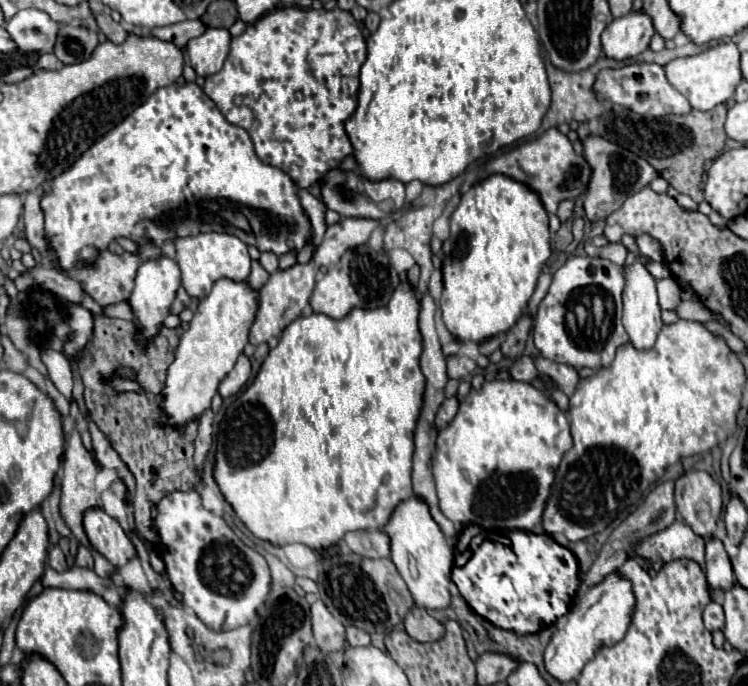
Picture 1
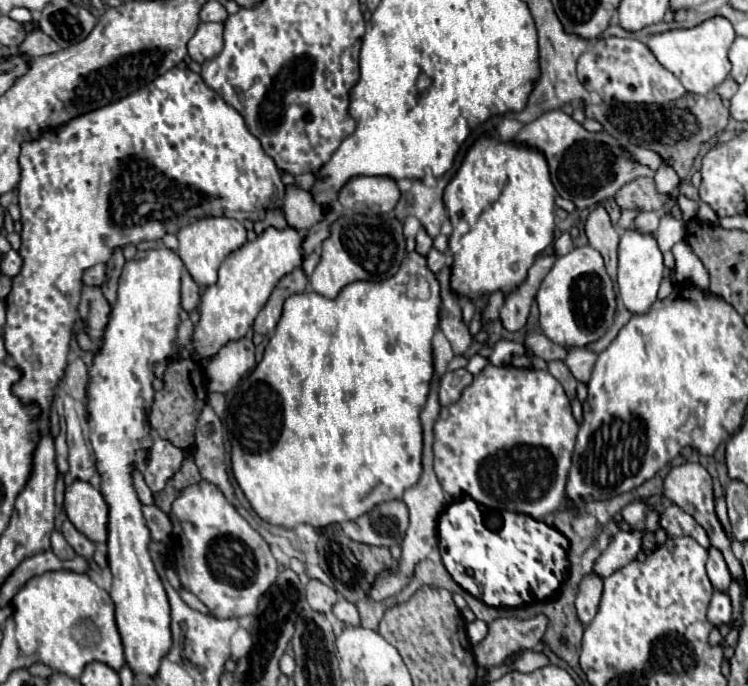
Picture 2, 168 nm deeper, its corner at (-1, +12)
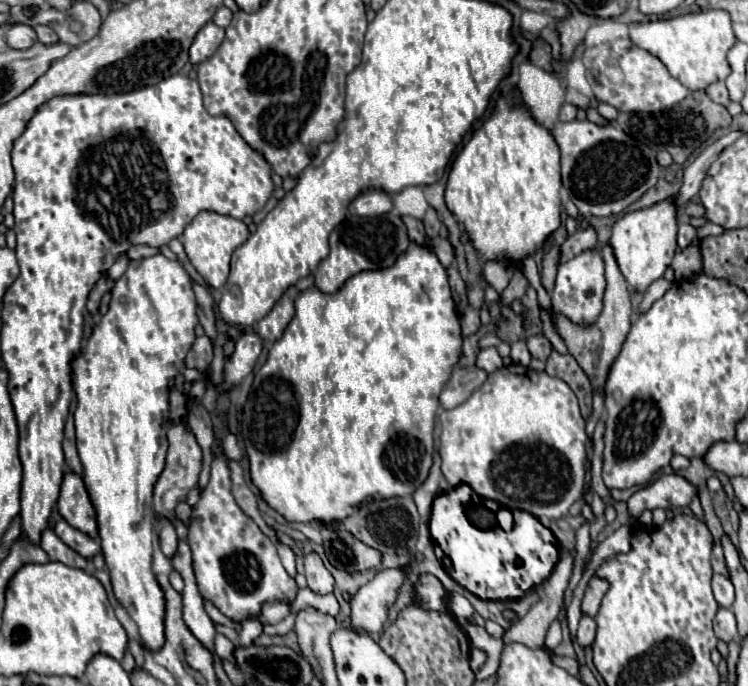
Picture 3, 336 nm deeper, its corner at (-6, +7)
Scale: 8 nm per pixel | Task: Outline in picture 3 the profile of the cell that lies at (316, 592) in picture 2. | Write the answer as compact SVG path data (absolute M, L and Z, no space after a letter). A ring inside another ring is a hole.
M308 553L304 557L304 567L306 567L308 589L312 589L316 595L326 595L334 591L334 577L328 573L328 569L322 565L316 553Z

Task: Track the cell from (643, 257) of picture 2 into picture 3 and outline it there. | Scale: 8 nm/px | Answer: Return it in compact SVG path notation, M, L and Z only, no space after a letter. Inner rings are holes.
M672 199L656 203L648 209L626 213L614 223L610 245L614 249L618 267L624 279L630 285L632 293L646 293L648 287L664 277L664 271L670 267L672 257L678 249L676 245L676 207Z

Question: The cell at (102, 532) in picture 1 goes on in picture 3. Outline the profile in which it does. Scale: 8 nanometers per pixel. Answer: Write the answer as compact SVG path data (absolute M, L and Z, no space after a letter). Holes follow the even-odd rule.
M72 471L64 475L58 497L58 511L72 527L88 533L90 537L98 537L96 509L92 509L92 499L88 497L84 479Z

